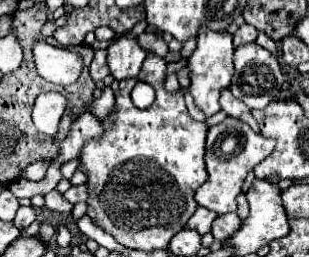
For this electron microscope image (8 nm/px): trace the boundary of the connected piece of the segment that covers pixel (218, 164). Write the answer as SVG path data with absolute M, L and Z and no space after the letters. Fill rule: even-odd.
M227 116L221 124L211 126L209 128L209 134L207 134L207 154L205 154L209 180L195 194L197 204L201 204L201 206L205 206L205 208L209 208L209 210L213 210L217 214L235 212L237 210L237 196L241 194L245 176L259 162L263 162L273 148L275 148L275 140L273 138L265 138L263 134L253 132L241 120L235 120L235 118L229 118ZM227 132L231 132L231 148L221 148L221 142L227 136Z

